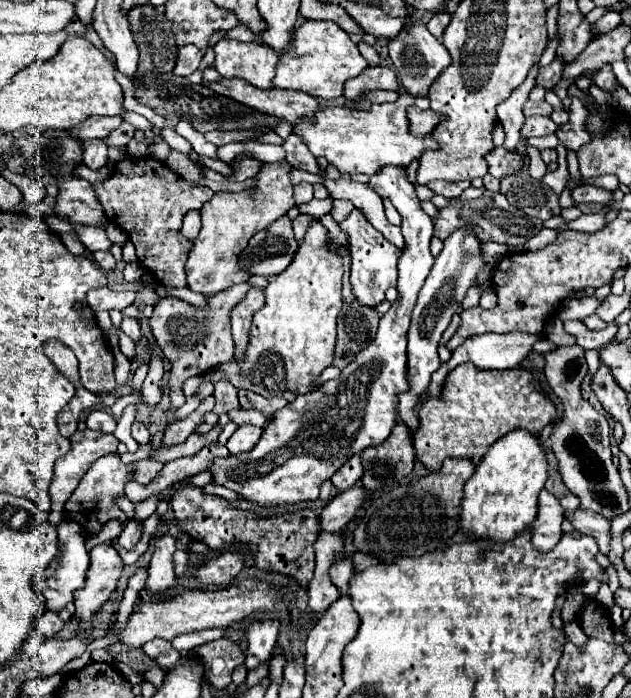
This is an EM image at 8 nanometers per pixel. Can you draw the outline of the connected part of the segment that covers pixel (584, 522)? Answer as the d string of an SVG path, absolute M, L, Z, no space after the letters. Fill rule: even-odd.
M577 509L575 513L567 513L567 517L571 519L571 523L575 525L577 531L597 539L599 551L603 555L609 555L609 551L611 551L611 547L609 547L609 541L611 541L611 521L609 519L605 519L599 513L581 511L581 509Z

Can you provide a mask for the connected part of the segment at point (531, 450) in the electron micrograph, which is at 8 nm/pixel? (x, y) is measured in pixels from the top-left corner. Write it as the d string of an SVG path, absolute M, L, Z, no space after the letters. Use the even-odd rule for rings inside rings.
M515 429L501 437L491 449L485 453L481 463L477 465L471 479L465 483L465 497L463 497L463 511L461 511L461 531L467 535L475 535L477 539L491 539L495 543L511 541L517 533L529 527L537 515L537 497L539 491L545 487L547 481L547 459L545 449L537 435L527 429Z

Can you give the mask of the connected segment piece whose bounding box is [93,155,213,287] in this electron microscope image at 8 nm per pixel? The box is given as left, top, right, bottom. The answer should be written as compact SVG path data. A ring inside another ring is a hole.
M129 155L115 165L115 173L109 179L95 183L93 189L107 221L121 227L133 241L139 263L151 271L161 285L185 287L185 261L193 243L181 235L183 217L191 209L201 209L203 203L213 197L213 191L209 187L189 185L163 161L135 159Z

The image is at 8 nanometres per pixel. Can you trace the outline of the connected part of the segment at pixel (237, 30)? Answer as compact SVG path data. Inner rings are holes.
M237 25L235 28L229 30L226 35L229 39L234 39L241 42L253 41L253 33L245 25Z

